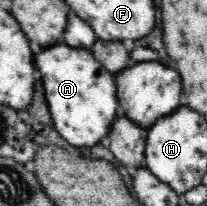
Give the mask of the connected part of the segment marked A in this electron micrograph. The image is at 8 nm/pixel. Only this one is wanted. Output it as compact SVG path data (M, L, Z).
M65 43L46 48L36 62L54 126L62 139L75 151L107 144L112 126L121 114L114 76L102 68L91 51L70 48Z

